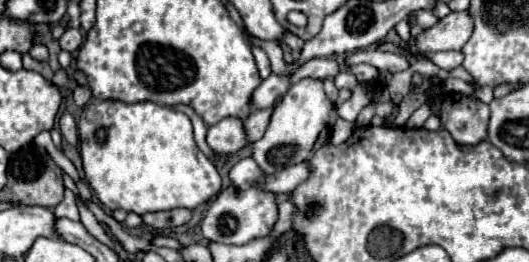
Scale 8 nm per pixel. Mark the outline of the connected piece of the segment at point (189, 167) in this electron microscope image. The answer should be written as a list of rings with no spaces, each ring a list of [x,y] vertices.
[[[103,100],[91,108],[87,104],[79,118],[79,152],[83,160],[83,170],[89,186],[95,190],[97,200],[109,208],[123,208],[127,212],[147,214],[171,208],[197,208],[205,204],[221,190],[221,176],[213,162],[197,148],[193,142],[191,120],[177,110],[157,106],[153,102],[125,104],[119,100]]]

